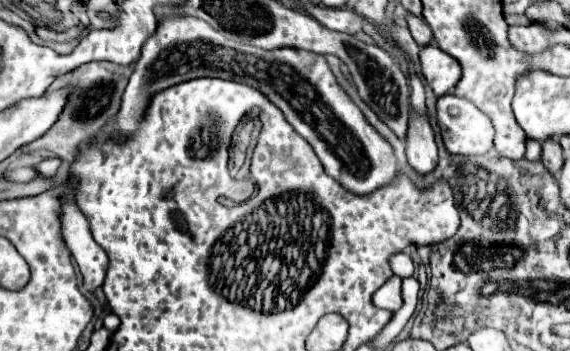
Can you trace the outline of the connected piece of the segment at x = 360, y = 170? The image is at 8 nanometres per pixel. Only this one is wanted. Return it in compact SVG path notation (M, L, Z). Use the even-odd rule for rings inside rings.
M190 16L166 18L142 46L130 82L122 96L122 106L112 122L102 126L110 138L130 138L138 128L150 104L150 96L190 78L214 76L234 80L260 90L274 102L292 128L312 146L328 176L338 180L346 190L366 196L388 186L396 176L396 158L392 146L366 122L358 106L336 84L326 58L306 50L262 50L224 38L208 22Z

